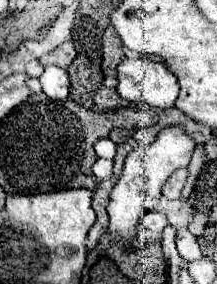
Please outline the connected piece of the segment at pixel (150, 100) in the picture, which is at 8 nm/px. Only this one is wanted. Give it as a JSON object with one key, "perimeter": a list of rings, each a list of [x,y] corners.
{"perimeter":[[[125,58],[117,72],[117,92],[129,102],[145,102],[157,108],[171,108],[179,96],[177,78],[165,68],[165,64],[145,58]]]}

